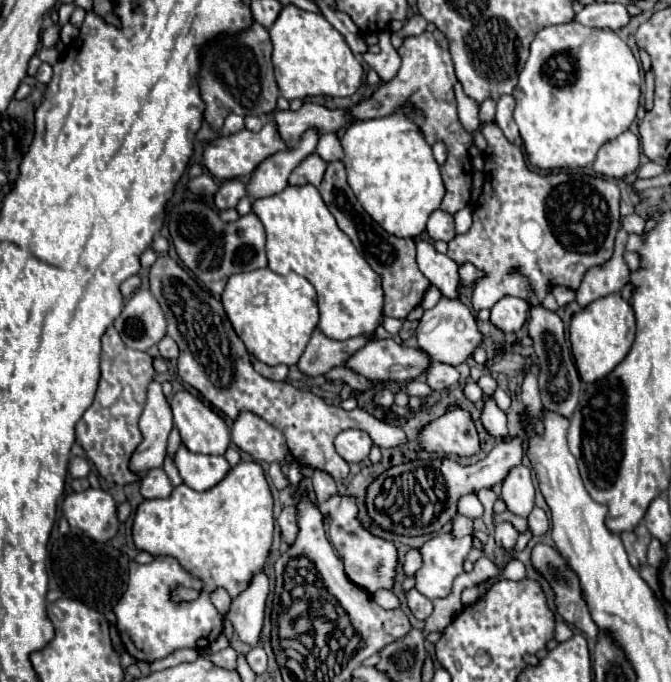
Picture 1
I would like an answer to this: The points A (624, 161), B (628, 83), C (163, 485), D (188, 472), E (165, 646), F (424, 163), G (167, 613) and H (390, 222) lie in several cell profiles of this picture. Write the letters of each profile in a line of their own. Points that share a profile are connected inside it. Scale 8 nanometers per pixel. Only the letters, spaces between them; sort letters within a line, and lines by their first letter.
A
B
C
D
E G
F H

